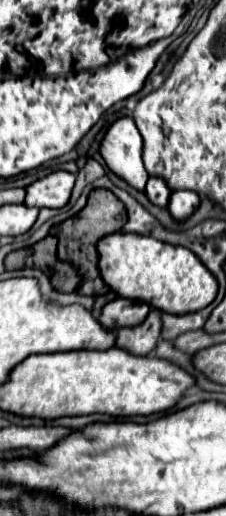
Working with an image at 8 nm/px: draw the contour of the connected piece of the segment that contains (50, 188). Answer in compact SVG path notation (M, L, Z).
M66 171L50 173L26 187L24 205L38 207L38 209L42 209L42 207L60 209L70 201L74 181L76 181L76 175L72 175L72 173L66 173Z

